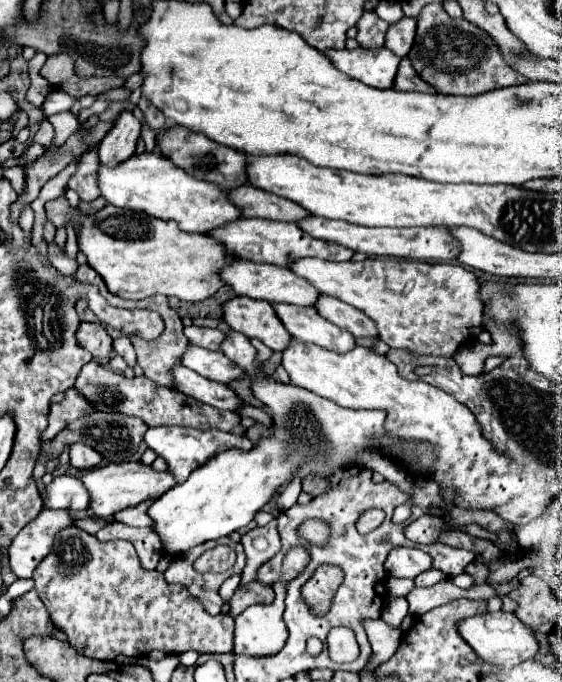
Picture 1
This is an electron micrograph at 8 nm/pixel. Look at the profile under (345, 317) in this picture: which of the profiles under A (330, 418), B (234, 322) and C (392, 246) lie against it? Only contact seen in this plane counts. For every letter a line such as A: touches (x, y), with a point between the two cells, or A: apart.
A: apart
B: apart
C: apart

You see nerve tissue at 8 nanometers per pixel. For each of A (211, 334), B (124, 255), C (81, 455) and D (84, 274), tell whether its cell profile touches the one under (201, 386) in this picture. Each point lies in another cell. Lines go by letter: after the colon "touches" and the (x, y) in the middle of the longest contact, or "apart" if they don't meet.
A: apart
B: apart
C: apart
D: touches (170, 372)

